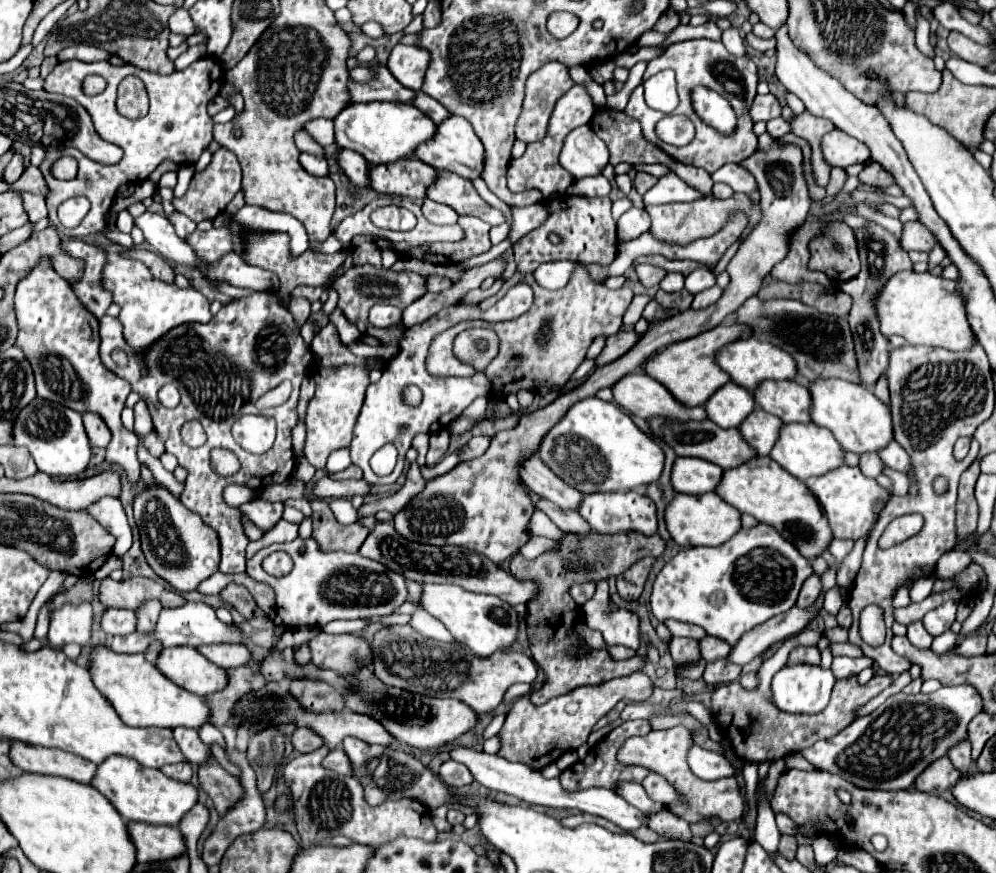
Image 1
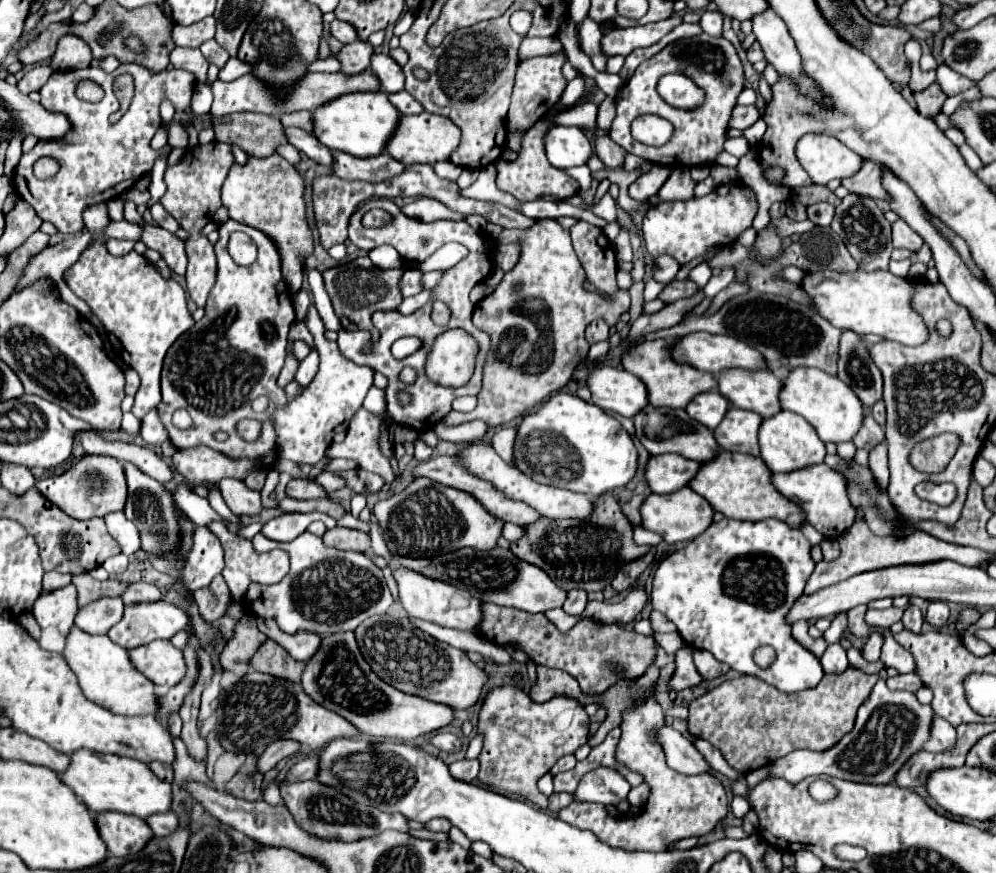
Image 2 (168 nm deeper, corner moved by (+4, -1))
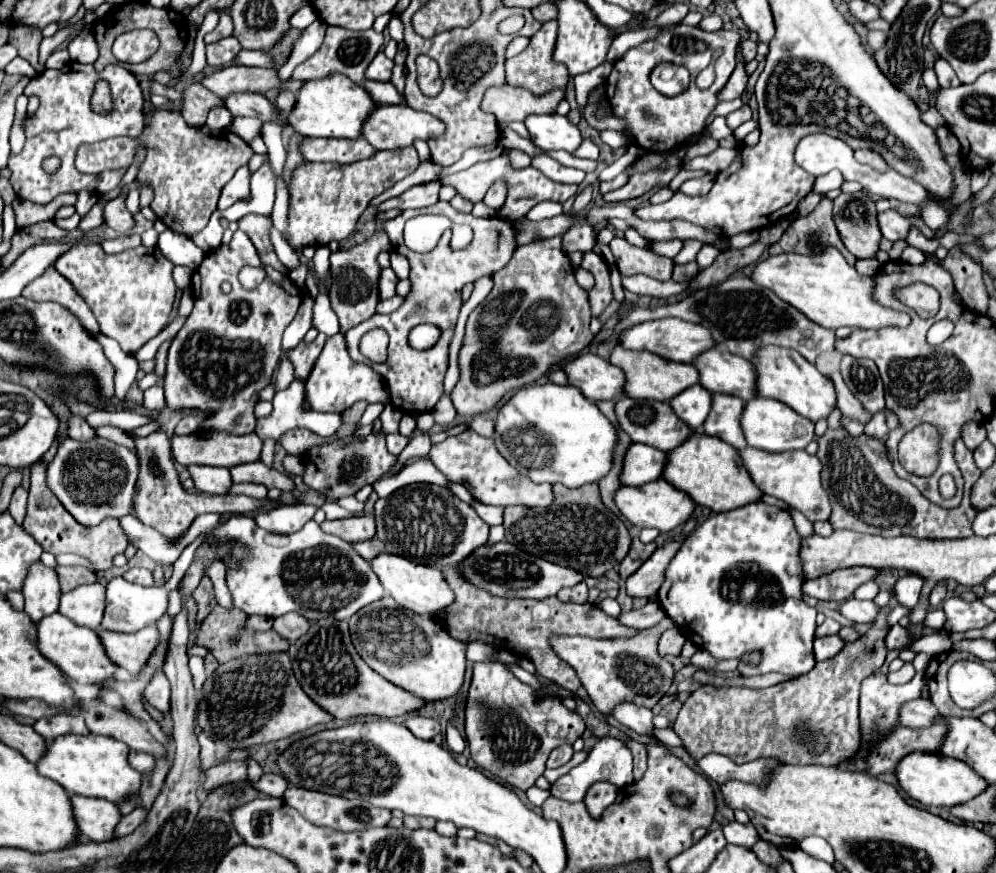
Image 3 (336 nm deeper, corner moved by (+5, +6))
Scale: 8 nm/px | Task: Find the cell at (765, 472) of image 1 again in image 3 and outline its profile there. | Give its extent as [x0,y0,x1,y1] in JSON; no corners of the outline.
[663,432,763,512]

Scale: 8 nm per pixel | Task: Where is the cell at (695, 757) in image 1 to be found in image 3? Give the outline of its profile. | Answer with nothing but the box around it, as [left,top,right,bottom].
[613,704,657,740]

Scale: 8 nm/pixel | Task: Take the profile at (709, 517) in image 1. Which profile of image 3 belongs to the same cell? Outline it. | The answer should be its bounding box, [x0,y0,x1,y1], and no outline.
[615,478,697,532]

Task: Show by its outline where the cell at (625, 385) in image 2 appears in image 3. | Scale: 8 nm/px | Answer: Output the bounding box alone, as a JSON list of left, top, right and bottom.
[563,354,625,402]

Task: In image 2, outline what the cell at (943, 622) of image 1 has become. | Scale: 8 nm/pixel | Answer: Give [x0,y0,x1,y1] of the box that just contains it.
[926,601,950,627]

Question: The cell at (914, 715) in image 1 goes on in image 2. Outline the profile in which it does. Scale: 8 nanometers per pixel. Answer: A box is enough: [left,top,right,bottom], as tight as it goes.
[766,679,934,785]

